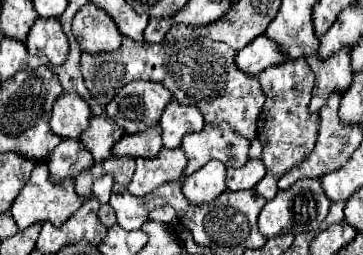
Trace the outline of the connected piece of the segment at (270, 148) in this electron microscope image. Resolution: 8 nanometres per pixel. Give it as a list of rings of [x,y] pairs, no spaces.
[[[300,57],[296,61],[286,61],[282,65],[268,67],[266,71],[258,73],[256,79],[266,95],[264,107],[258,117],[258,139],[262,143],[262,163],[266,165],[266,175],[256,185],[256,193],[264,199],[272,199],[278,191],[278,179],[288,173],[288,169],[302,163],[314,149],[320,117],[308,111],[308,101],[316,77],[306,59]]]

